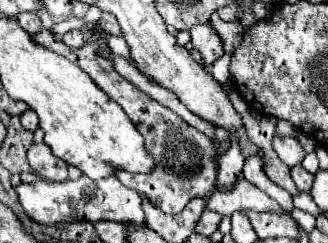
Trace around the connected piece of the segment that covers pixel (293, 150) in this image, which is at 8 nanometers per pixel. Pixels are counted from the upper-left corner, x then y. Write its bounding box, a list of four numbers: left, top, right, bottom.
[273,138,305,168]

